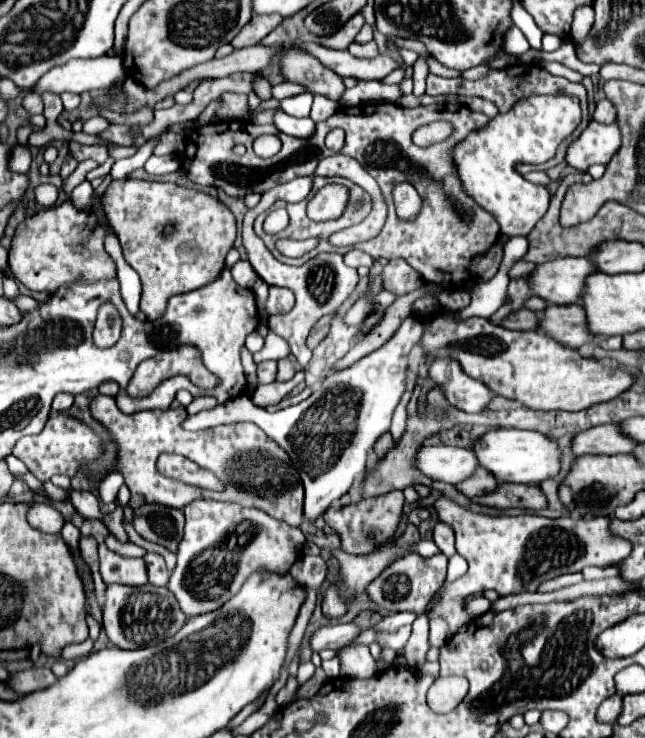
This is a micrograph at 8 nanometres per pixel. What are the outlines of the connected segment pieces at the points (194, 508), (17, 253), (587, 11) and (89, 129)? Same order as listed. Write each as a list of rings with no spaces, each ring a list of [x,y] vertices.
[[[197,499],[191,501],[183,513],[187,519],[185,537],[177,547],[177,567],[173,569],[167,587],[173,591],[187,617],[221,609],[255,571],[269,571],[277,575],[289,573],[305,545],[301,529],[273,519],[261,509]]]
[[[73,201],[39,211],[25,219],[9,251],[9,269],[17,281],[31,291],[55,293],[61,285],[73,281],[101,281],[115,277],[115,263],[105,251],[105,237],[111,225],[97,217],[95,209],[77,209]]]
[[[581,7],[575,11],[575,21],[573,21],[573,27],[571,27],[571,41],[575,45],[581,45],[583,39],[589,35],[591,27],[593,27],[593,9],[591,7]]]
[[[99,113],[97,115],[93,115],[91,119],[87,119],[85,121],[85,125],[83,125],[83,131],[85,133],[101,133],[101,131],[105,131],[107,127],[109,127],[111,123],[109,123],[109,119],[105,119],[105,117],[101,117]]]

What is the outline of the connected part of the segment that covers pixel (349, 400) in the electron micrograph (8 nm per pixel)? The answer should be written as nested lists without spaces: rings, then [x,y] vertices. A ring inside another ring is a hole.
[[[407,317],[399,331],[381,349],[365,355],[343,371],[329,373],[323,385],[297,405],[279,411],[267,411],[253,405],[247,395],[241,395],[225,405],[189,415],[183,425],[187,431],[201,431],[207,427],[239,421],[249,421],[261,427],[297,467],[305,487],[303,513],[307,519],[315,521],[335,499],[341,499],[349,491],[357,477],[365,475],[373,445],[383,433],[389,431],[393,411],[405,393],[407,355],[411,347],[421,341],[423,333],[425,323],[417,317]]]

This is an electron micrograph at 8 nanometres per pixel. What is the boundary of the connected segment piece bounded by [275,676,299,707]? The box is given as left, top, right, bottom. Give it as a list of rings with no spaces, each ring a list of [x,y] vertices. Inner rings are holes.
[[[291,676],[285,686],[279,690],[275,700],[280,707],[284,707],[295,699],[295,695],[298,691],[298,683],[296,676]]]

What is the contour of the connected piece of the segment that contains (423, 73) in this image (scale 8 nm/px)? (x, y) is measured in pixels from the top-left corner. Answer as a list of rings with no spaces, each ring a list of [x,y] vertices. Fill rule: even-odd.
[[[419,59],[415,65],[413,65],[413,95],[423,95],[425,93],[425,79],[429,75],[429,69],[427,69],[427,63],[425,59]]]

